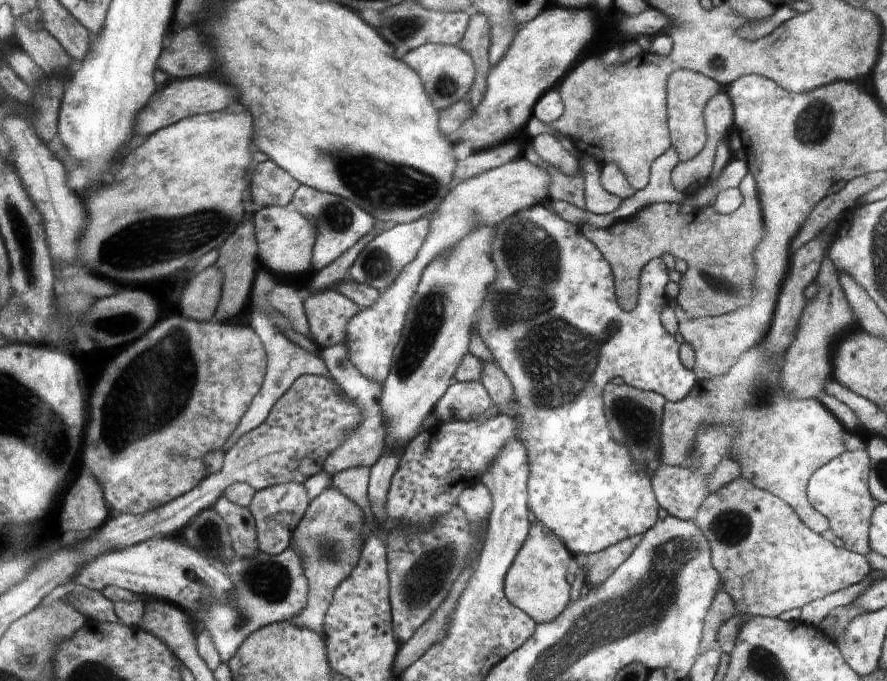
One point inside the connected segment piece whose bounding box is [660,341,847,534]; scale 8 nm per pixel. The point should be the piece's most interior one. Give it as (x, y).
(779, 443)

